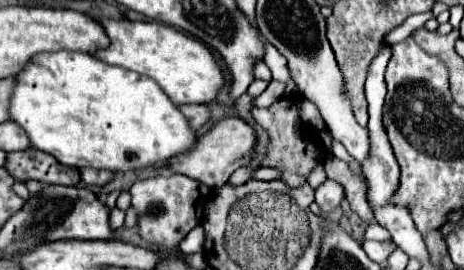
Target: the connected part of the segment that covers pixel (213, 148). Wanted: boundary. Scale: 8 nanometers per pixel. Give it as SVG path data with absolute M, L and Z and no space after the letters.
M225 117L207 135L199 137L193 149L171 159L167 163L167 167L171 167L175 173L183 173L191 179L197 179L197 181L205 183L207 187L219 189L229 181L229 177L235 169L251 163L253 153L255 153L255 143L257 143L257 133L251 125L247 125L239 117Z

